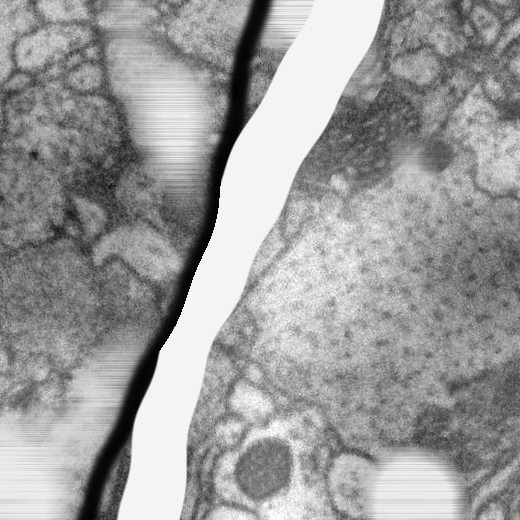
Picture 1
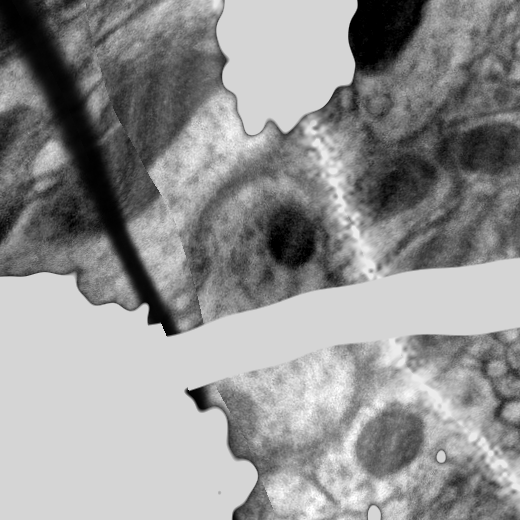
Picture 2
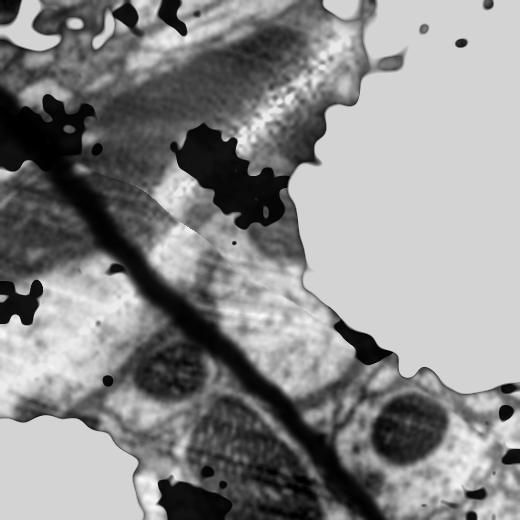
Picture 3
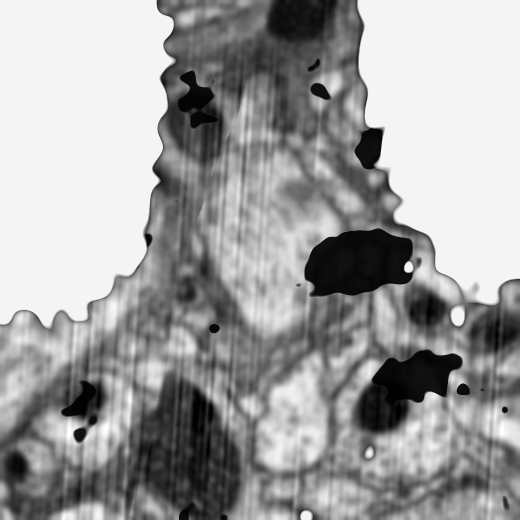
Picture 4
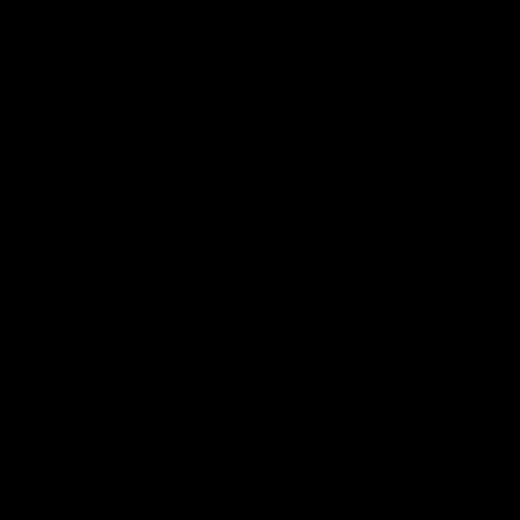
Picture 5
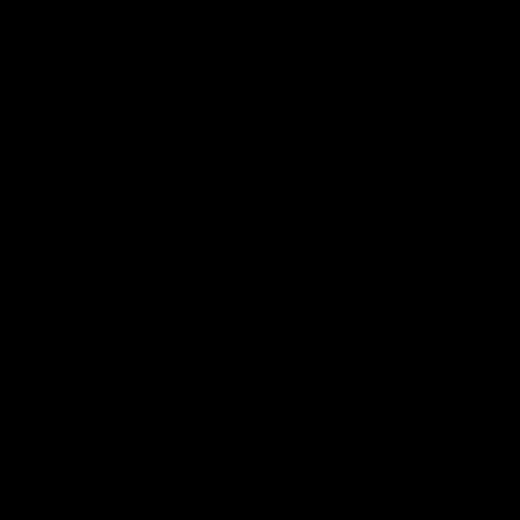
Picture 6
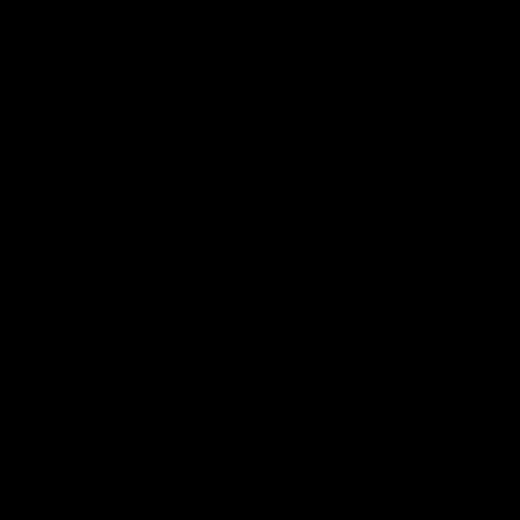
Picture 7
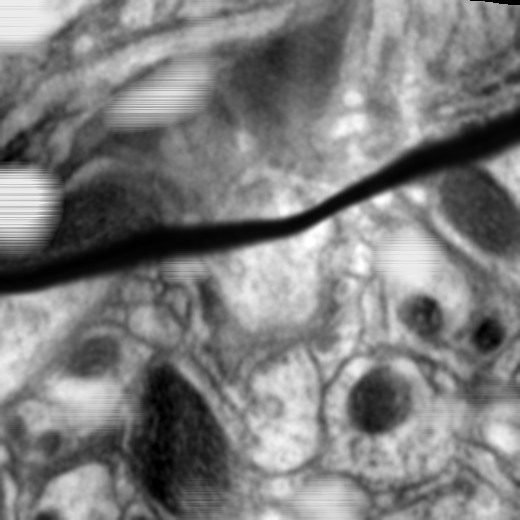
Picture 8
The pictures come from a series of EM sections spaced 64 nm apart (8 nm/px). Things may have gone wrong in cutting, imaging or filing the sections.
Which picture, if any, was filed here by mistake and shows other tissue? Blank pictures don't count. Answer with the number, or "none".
1

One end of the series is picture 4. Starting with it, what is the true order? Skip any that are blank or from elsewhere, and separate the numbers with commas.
4, 8, 3, 2

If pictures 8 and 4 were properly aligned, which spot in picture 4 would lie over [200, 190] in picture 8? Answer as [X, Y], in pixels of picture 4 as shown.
[186, 180]

